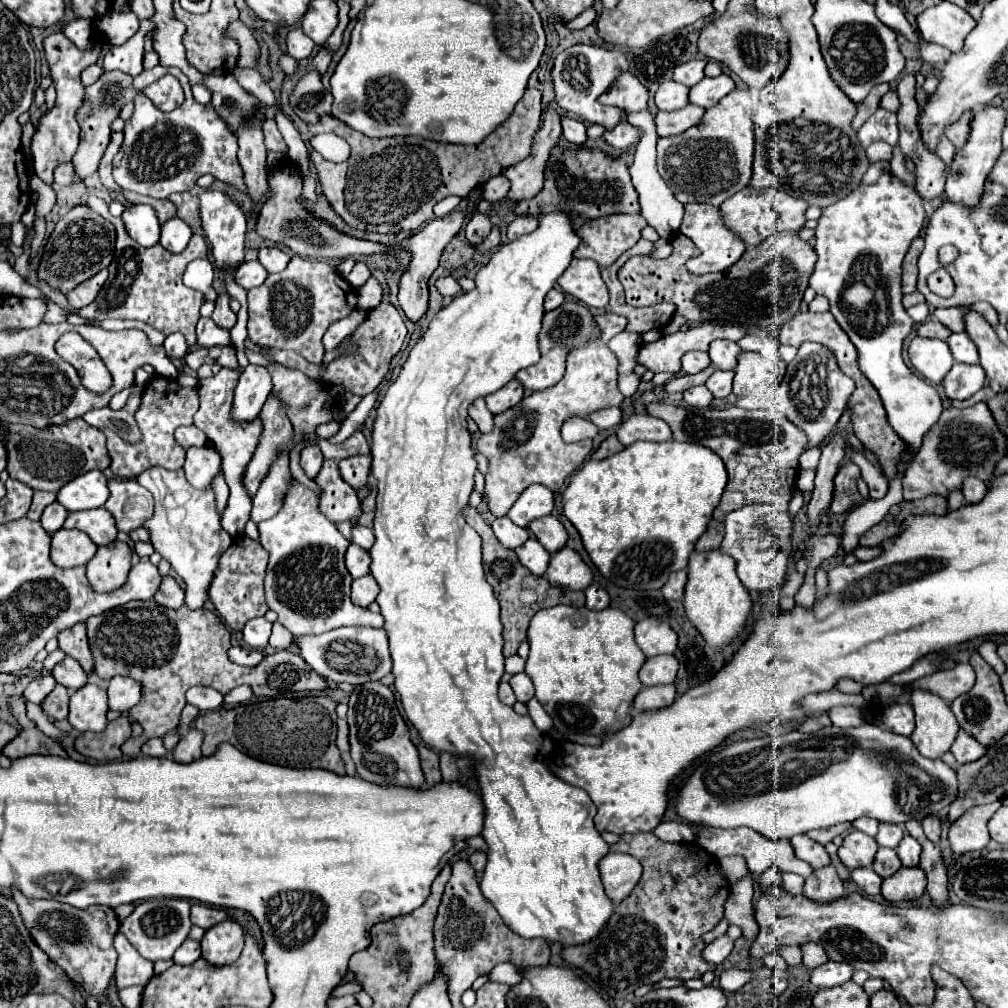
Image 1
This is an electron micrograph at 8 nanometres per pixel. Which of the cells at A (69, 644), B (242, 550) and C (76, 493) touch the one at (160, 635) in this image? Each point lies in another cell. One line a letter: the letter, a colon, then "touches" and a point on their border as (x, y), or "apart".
A: touches (90, 650)
B: touches (224, 623)
C: apart

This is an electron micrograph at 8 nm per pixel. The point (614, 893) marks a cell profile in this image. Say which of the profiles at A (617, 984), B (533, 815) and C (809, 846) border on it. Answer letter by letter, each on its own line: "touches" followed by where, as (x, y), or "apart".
A: touches (641, 871)
B: touches (601, 880)
C: apart

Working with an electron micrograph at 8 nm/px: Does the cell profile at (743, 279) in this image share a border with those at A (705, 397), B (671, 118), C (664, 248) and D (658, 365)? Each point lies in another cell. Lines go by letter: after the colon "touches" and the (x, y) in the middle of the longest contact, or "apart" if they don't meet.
A: apart
B: apart
C: touches (666, 256)
D: touches (721, 324)

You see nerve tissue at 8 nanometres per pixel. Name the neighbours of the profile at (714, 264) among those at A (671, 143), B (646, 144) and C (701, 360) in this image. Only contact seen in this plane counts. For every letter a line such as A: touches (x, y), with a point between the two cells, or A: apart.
A: touches (702, 202)
B: touches (682, 217)
C: apart

